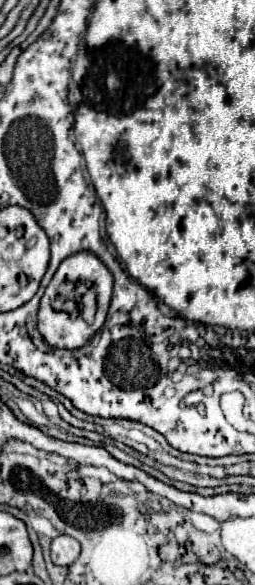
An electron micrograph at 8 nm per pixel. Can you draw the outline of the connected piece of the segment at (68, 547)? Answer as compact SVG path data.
M59 535L51 543L51 561L61 567L69 567L79 557L79 543L73 537Z

